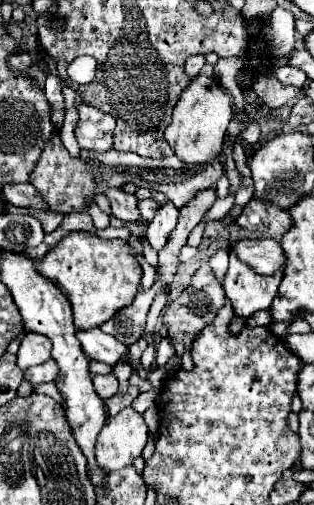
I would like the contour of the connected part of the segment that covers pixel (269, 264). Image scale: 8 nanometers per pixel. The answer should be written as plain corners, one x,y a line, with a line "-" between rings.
240,238
230,250
258,274
274,274
286,266
284,250
274,238

